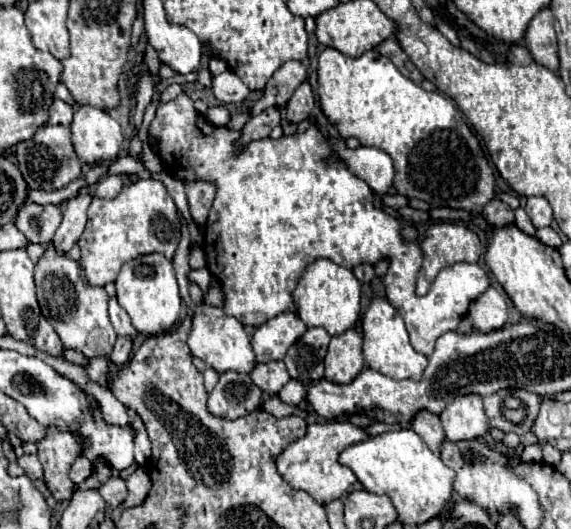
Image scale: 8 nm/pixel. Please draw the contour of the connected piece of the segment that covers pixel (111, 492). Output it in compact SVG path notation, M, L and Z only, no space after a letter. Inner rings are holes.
M108 478L108 480L100 486L98 492L100 492L100 494L106 494L106 498L110 498L110 508L122 504L124 498L126 498L126 494L128 494L128 492L126 492L126 482L124 482L122 478Z

